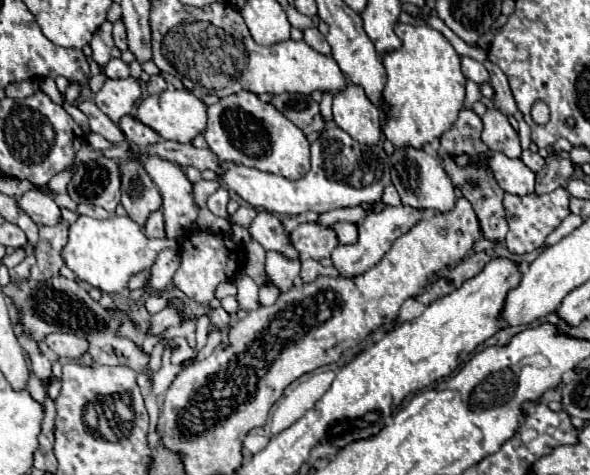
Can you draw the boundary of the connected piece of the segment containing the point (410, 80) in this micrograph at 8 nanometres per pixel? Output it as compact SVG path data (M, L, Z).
M397 23L395 33L403 41L403 45L401 45L401 49L389 51L383 55L383 65L387 71L387 85L385 85L383 95L385 95L385 103L389 105L383 135L389 141L393 141L395 147L407 147L407 145L423 147L427 143L437 141L455 123L459 111L463 109L467 79L461 73L461 57L451 47L451 43L433 27L429 27L425 23L419 23L419 25Z

